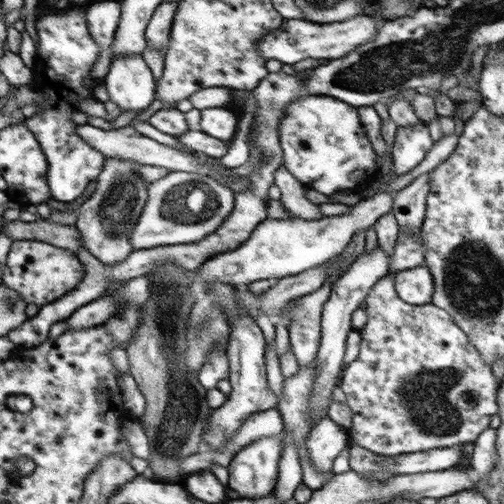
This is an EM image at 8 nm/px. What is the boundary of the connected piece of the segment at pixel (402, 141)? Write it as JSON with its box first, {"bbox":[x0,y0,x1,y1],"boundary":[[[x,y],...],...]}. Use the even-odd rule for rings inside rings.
{"bbox":[392,120,435,177],"boundary":[[[422,120],[412,127],[398,127],[394,138],[392,170],[398,177],[414,170],[435,143],[430,137],[428,123]]]}

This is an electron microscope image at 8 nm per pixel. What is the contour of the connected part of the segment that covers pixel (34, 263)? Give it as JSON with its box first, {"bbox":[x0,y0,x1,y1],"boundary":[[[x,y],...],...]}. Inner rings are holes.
{"bbox":[1,240,85,306],"boundary":[[[15,240],[1,268],[2,280],[15,290],[28,304],[44,306],[68,295],[85,278],[85,267],[79,258],[65,248],[58,248],[46,241]]]}

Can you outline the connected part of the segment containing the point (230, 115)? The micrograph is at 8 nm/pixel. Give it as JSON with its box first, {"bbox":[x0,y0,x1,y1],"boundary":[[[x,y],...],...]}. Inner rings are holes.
{"bbox":[201,107,236,142],"boundary":[[[230,107],[209,108],[201,111],[201,132],[213,138],[229,142],[236,133],[236,112]]]}

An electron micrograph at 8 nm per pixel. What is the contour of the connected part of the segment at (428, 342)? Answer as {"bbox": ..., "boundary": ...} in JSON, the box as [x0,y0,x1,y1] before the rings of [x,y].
{"bbox":[338,274,500,456],"boundary":[[[387,274],[377,280],[366,295],[364,302],[366,302],[367,323],[362,330],[359,330],[361,337],[359,356],[346,366],[341,375],[341,380],[338,382],[342,392],[346,395],[346,405],[352,412],[353,425],[349,432],[350,444],[362,446],[362,448],[367,448],[381,455],[396,456],[429,451],[434,448],[448,448],[462,443],[474,443],[478,435],[489,426],[490,418],[498,414],[500,382],[492,373],[492,365],[486,364],[486,361],[480,357],[478,349],[470,343],[466,333],[457,324],[454,324],[448,312],[434,306],[431,302],[418,306],[404,302],[394,288],[394,279],[391,275]]]}

